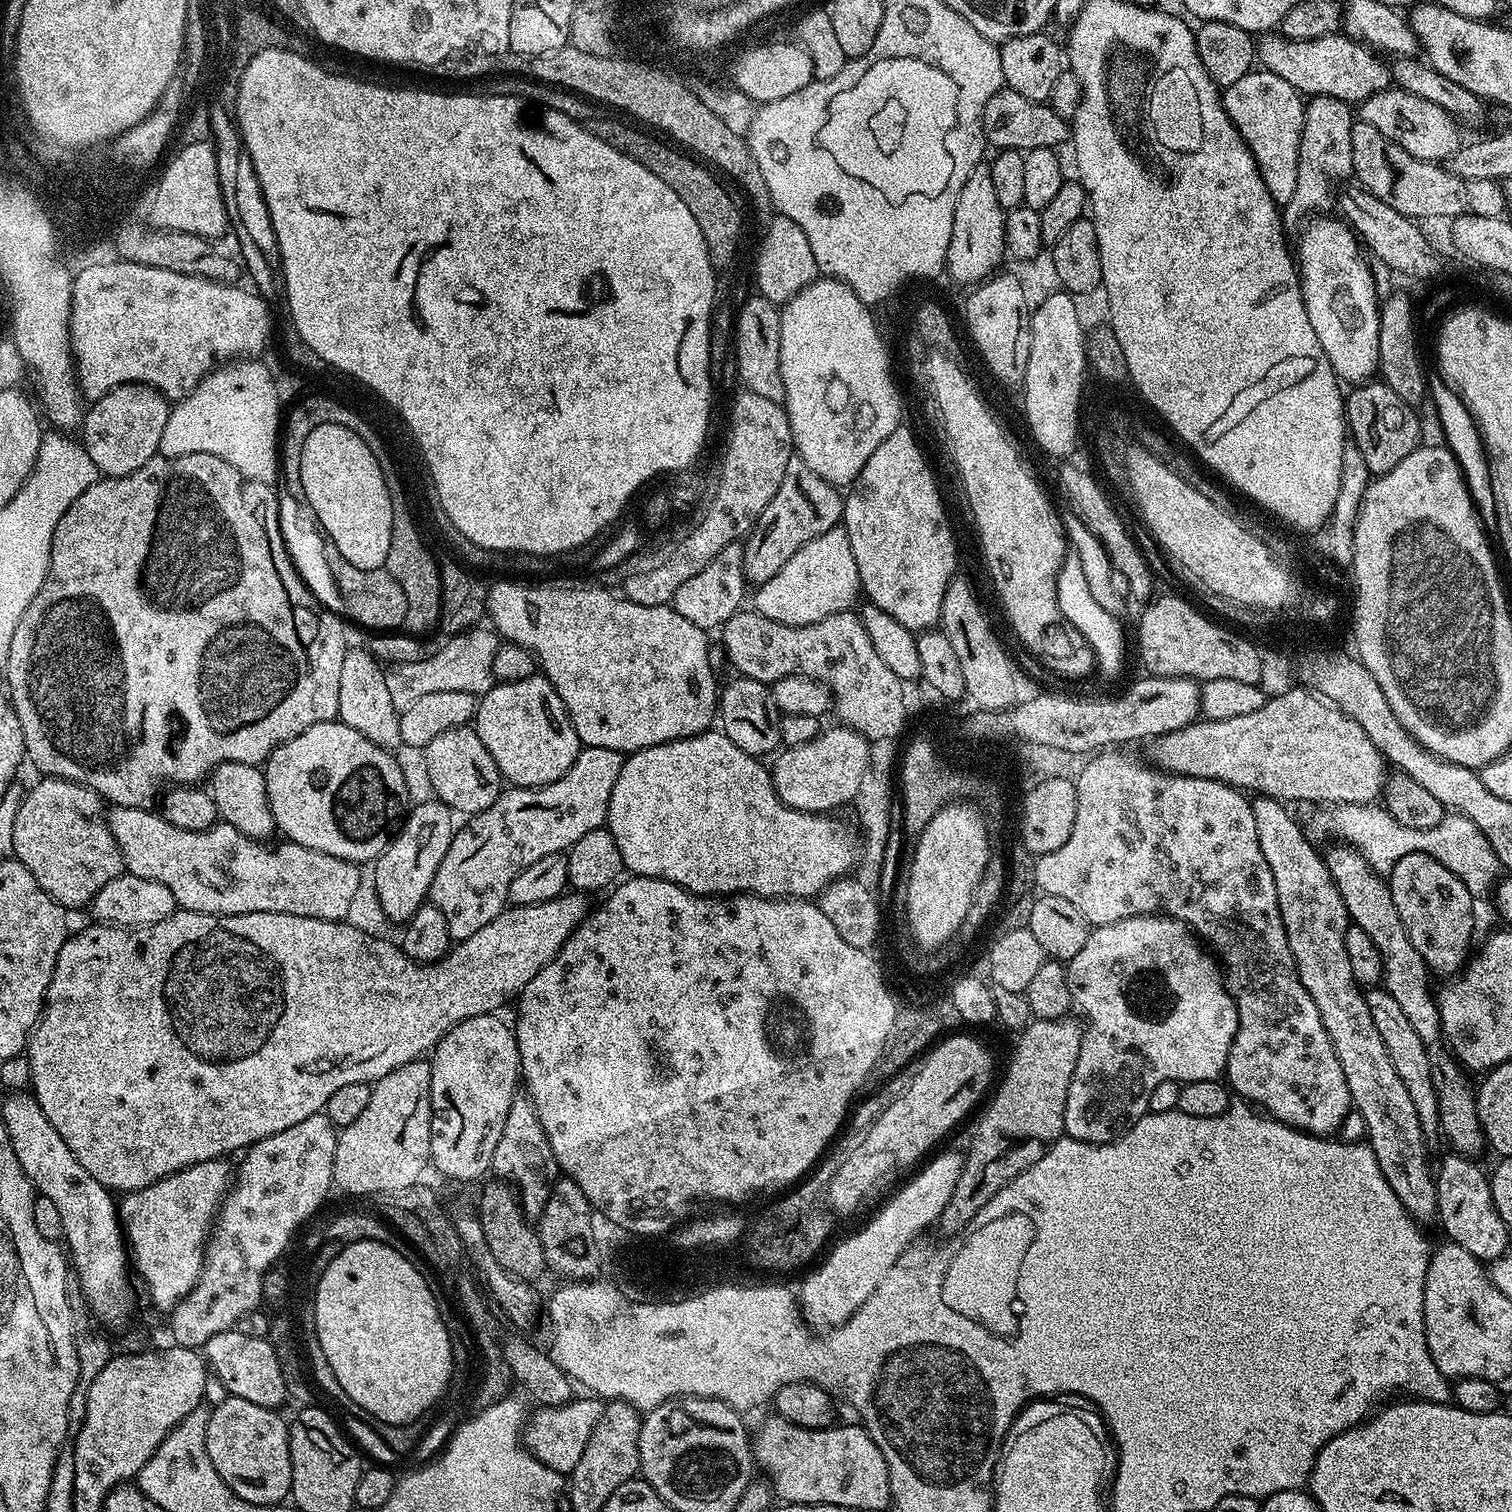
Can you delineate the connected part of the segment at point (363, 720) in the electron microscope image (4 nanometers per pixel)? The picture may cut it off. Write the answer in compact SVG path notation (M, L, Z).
M349 647L346 658L342 658L342 675L338 682L338 718L350 726L350 730L358 730L358 734L370 738L370 742L392 750L400 744L400 713L394 710L384 674L381 661L367 647Z

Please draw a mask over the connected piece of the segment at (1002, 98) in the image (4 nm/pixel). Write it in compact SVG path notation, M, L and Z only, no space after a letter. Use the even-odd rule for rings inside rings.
M1010 87L999 88L986 102L984 113L982 114L984 123L984 138L989 145L993 144L993 149L1018 150L1025 153L1039 148L1059 149L1059 144L1069 139L1070 124L1054 111L1051 104L1030 98L1022 98Z

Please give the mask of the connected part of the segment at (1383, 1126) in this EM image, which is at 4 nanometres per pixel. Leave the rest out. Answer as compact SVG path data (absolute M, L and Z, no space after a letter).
M1257 795L1251 801L1251 806L1254 826L1258 826L1258 846L1262 846L1262 855L1270 866L1270 874L1274 874L1278 910L1282 914L1286 938L1290 942L1290 954L1294 954L1296 969L1302 978L1302 986L1306 986L1306 994L1314 998L1314 1006L1318 1006L1318 1014L1322 1014L1322 1026L1326 1026L1326 1034L1330 1034L1334 1054L1338 1054L1342 1074L1346 1074L1346 1086L1350 1086L1352 1108L1360 1111L1364 1119L1364 1128L1368 1131L1366 1142L1374 1150L1374 1158L1381 1166L1386 1182L1390 1182L1390 1190L1394 1190L1398 1202L1402 1202L1412 1219L1417 1222L1435 1221L1438 1216L1436 1181L1433 1169L1428 1169L1428 1148L1424 1145L1426 1137L1418 1122L1418 1110L1414 1110L1414 1102L1406 1091L1406 1082L1398 1078L1398 1070L1394 1070L1394 1062L1390 1062L1382 1034L1378 1034L1378 1026L1374 1026L1374 1018L1370 1018L1367 997L1350 970L1350 958L1346 954L1346 930L1350 921L1342 894L1338 894L1338 886L1324 865L1321 849L1316 849L1308 841L1309 833L1300 829L1299 822L1284 809L1287 807L1281 801Z

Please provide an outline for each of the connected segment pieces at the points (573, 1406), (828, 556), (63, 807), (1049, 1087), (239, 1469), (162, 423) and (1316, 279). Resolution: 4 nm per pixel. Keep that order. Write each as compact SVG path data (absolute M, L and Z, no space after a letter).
M573 1399L562 1406L537 1407L536 1413L527 1417L522 1433L522 1443L538 1462L542 1462L550 1470L561 1474L571 1474L574 1466L578 1466L578 1458L582 1458L582 1450L586 1450L586 1442L590 1442L590 1434L594 1434L594 1426L598 1426L598 1418L602 1418L604 1404L599 1399Z
M842 526L826 530L818 538L808 540L800 547L798 554L770 578L770 582L759 585L755 589L756 604L755 611L763 614L766 618L774 618L774 622L782 622L790 626L806 626L814 622L822 622L830 614L849 611L853 607L856 595L861 595L860 579L858 578L858 562L854 562L854 550L850 550L850 538Z
M55 778L37 780L36 785L28 789L22 810L18 810L18 818L14 822L15 859L34 874L34 882L38 882L38 886L42 886L42 890L46 890L46 894L50 894L50 898L65 910L91 905L98 890L125 871L120 848L114 842L114 834L110 834L105 812L105 801L94 790Z
M1072 1018L1033 1019L1017 1035L1020 1037L1008 1060L1008 1069L1000 1085L999 1080L995 1085L996 1093L994 1088L992 1101L990 1096L988 1109L976 1124L958 1186L954 1186L954 1194L950 1194L950 1202L946 1202L946 1210L939 1218L938 1228L946 1235L963 1233L983 1213L998 1190L1014 1182L1018 1174L1030 1170L1038 1158L1048 1153L1053 1142L1065 1135L1066 1094L1074 1078L1074 1066L1078 1066L1081 1035L1081 1025L1076 1025Z
M225 1395L224 1401L208 1414L206 1426L206 1454L210 1454L210 1462L214 1462L214 1470L246 1502L255 1504L279 1504L289 1499L292 1491L292 1463L290 1462L290 1446L288 1445L289 1421L283 1420L279 1411L254 1406L254 1402L246 1402L246 1398Z
M123 384L110 390L102 398L91 401L89 408L92 409L89 412L87 409L82 416L82 443L90 454L90 462L94 462L101 477L128 476L134 470L138 470L138 466L146 466L146 462L150 462L150 458L159 453L162 430L166 427L166 418L170 411L170 401L161 396L155 388L145 384Z
M1332 214L1309 219L1299 233L1300 293L1310 326L1314 326L1314 334L1318 334L1318 342L1322 342L1322 350L1337 377L1348 386L1367 384L1380 370L1380 300L1376 280L1356 232L1343 219L1328 215Z

